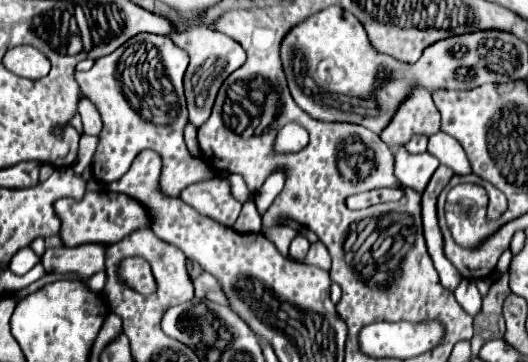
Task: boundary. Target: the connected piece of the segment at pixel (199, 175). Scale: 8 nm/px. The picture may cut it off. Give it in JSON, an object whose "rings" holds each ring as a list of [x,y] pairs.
{"rings":[[[140,33],[114,53],[98,59],[90,71],[76,73],[80,91],[96,105],[104,123],[90,167],[96,181],[118,181],[128,171],[128,161],[134,161],[144,149],[160,153],[160,189],[168,197],[178,197],[184,187],[214,177],[208,163],[190,157],[184,143],[188,111],[182,77],[186,67],[188,53],[176,47],[170,37]]]}

